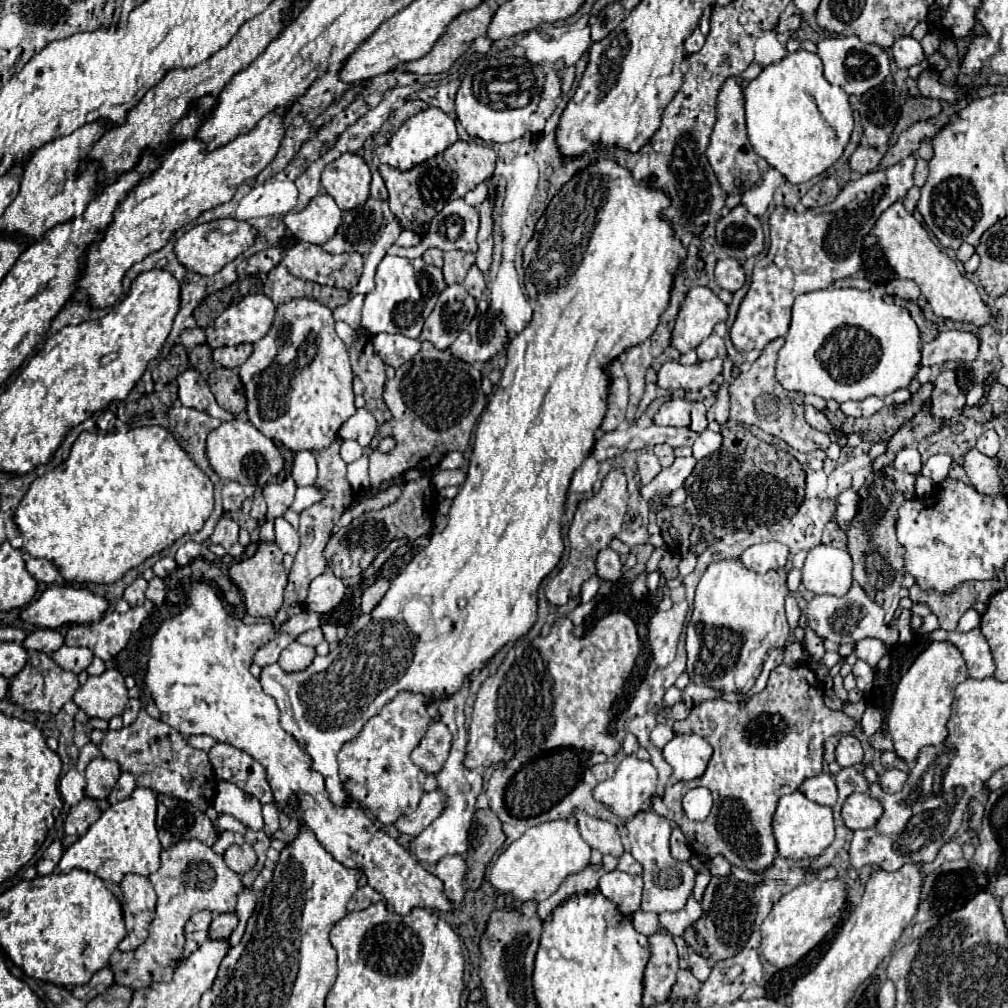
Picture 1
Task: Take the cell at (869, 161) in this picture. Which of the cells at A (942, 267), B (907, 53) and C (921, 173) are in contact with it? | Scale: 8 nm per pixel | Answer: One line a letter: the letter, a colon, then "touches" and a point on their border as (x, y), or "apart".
A: apart
B: apart
C: apart

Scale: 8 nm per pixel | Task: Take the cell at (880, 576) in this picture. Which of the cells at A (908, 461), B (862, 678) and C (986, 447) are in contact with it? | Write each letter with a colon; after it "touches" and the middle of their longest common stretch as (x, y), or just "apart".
A: touches (902, 471)
B: apart
C: apart

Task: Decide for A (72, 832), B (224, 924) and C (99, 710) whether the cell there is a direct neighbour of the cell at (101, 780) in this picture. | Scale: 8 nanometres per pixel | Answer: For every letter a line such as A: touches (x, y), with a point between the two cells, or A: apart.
A: touches (95, 798)
B: apart
C: apart

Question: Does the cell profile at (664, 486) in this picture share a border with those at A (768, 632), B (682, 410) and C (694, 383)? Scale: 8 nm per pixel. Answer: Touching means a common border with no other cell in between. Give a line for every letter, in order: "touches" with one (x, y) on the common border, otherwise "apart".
A: apart
B: apart
C: apart

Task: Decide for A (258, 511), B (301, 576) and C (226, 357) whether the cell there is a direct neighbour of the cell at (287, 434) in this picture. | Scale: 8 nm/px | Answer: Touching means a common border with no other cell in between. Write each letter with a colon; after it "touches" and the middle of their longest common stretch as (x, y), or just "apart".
A: apart
B: touches (326, 447)
C: touches (248, 357)

